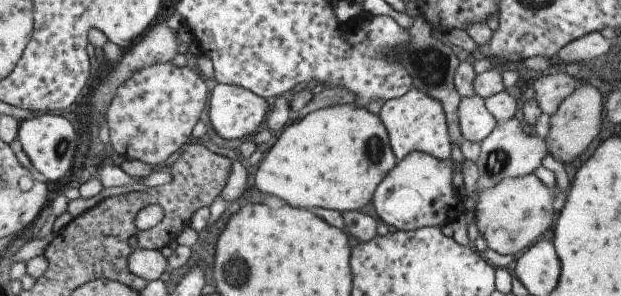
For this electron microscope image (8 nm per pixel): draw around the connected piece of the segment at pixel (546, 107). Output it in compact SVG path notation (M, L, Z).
M559 70L557 73L542 75L533 84L534 99L541 113L554 116L561 101L578 87L579 79Z

